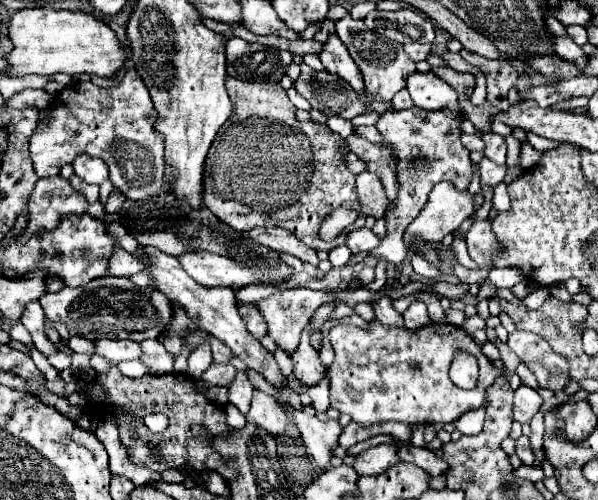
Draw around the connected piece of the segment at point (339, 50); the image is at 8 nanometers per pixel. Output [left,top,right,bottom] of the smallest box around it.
[323,34,365,94]

